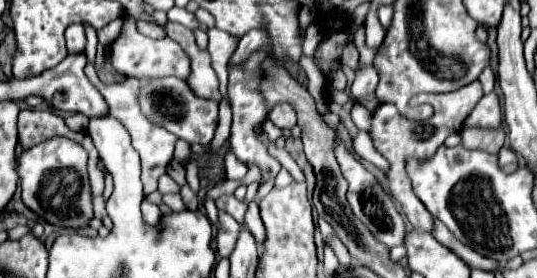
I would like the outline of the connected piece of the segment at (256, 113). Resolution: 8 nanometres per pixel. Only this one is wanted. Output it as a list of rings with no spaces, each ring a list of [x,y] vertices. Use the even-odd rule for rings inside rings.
[[[257,51],[249,57],[249,61],[245,61],[239,67],[229,67],[229,99],[231,99],[231,109],[233,109],[233,125],[231,125],[231,151],[237,155],[237,159],[241,161],[255,161],[259,163],[261,171],[263,171],[263,181],[275,177],[281,169],[279,161],[275,161],[269,153],[267,153],[267,145],[261,143],[257,139],[255,133],[255,125],[259,125],[265,115],[267,115],[267,103],[263,103],[261,93],[257,91],[259,85],[259,75],[261,75],[261,61],[267,57],[267,51]]]

